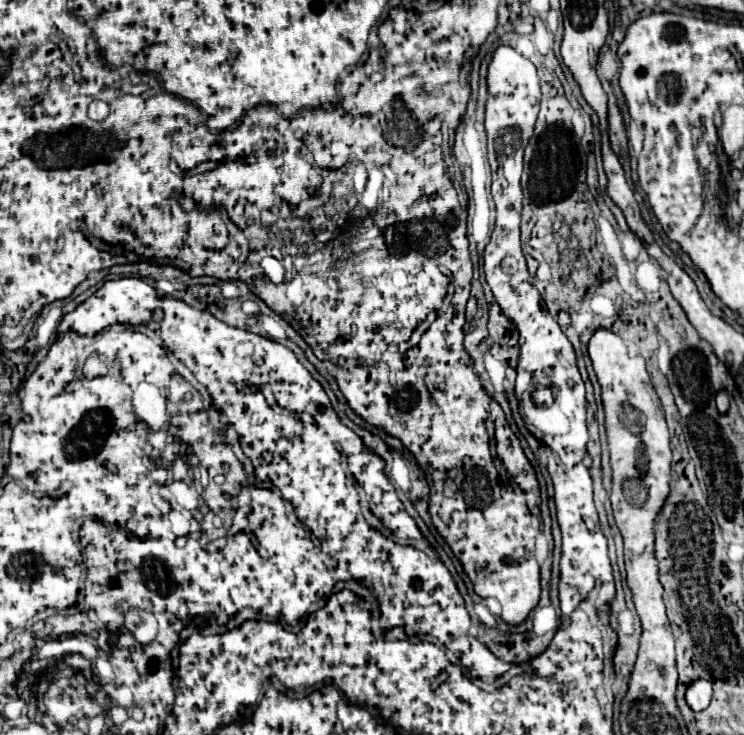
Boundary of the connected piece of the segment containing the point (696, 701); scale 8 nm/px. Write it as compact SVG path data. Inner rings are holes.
M700 679L692 683L692 687L688 687L686 701L694 711L702 711L704 707L708 707L710 699L712 699L712 683L708 683L708 679Z

